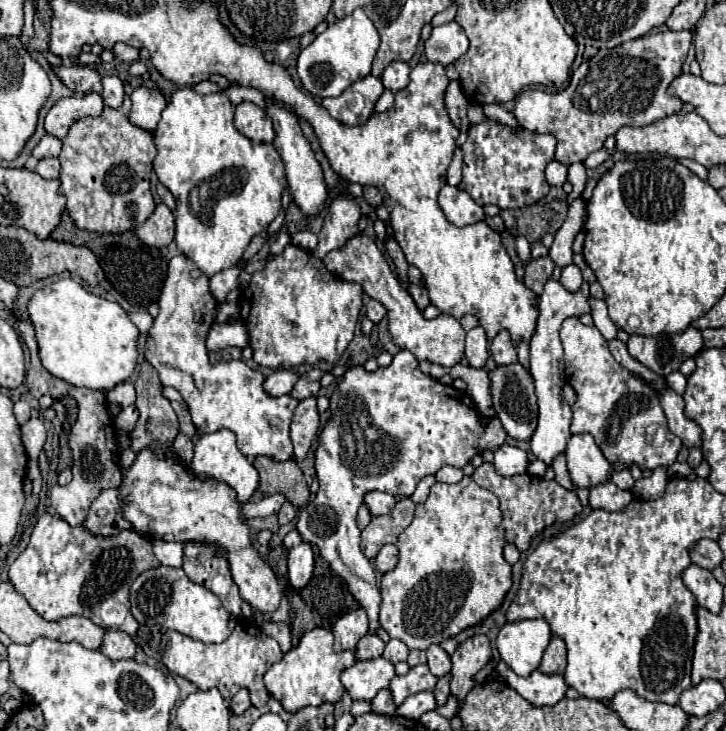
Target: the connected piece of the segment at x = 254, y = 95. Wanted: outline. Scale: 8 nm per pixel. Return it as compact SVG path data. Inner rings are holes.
M227 86L223 88L223 94L237 106L241 102L253 102L257 106L263 106L265 108L265 96L255 90L255 88L243 88L243 86Z

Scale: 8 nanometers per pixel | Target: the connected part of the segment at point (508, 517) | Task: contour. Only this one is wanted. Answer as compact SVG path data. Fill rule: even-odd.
M483 462L475 474L473 474L473 480L491 490L499 502L501 502L501 512L503 512L503 528L505 528L505 540L509 544L515 544L519 552L527 550L529 548L529 542L531 538L541 532L545 526L551 526L555 522L567 522L571 520L575 514L579 514L583 508L579 504L579 498L575 492L569 492L565 490L563 486L559 486L555 480L545 480L545 478L539 478L539 476L531 476L531 474L525 474L525 476L511 476L511 478L503 478L495 472L495 466L493 464L487 464Z

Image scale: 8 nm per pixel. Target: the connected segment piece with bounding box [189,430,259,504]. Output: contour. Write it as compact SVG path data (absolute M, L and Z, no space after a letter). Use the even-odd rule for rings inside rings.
M217 430L213 434L203 434L197 444L195 444L195 456L191 460L191 472L197 474L199 478L215 478L227 482L231 488L237 492L237 500L241 504L249 502L253 492L259 486L259 474L253 468L253 464L239 452L237 448L237 436L231 430Z

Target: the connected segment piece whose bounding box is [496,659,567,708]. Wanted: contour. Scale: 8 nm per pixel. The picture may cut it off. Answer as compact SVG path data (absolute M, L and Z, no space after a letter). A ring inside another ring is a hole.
M501 659L496 670L513 690L517 690L535 708L553 706L561 698L565 698L567 684L565 684L563 676L547 676L547 674L541 674L539 670L535 670L523 678L523 676L517 676L513 670L509 670L509 667Z

